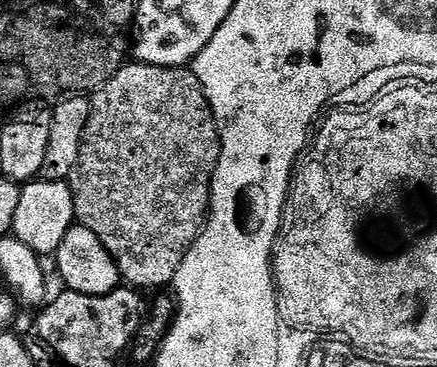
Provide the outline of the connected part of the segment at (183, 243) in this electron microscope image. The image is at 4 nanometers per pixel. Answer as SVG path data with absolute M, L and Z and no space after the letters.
M125 63L107 83L101 85L91 94L90 100L92 110L90 111L90 119L86 123L82 151L78 155L76 168L70 174L76 216L82 219L83 224L99 234L101 240L116 258L121 278L129 286L164 285L167 281L169 284L175 278L176 268L180 266L182 259L188 254L188 249L195 243L197 235L200 234L208 220L212 203L212 177L216 174L216 164L220 158L221 126L218 124L216 114L212 112L212 105L208 102L208 97L204 94L204 84L196 78L195 72L188 67Z

